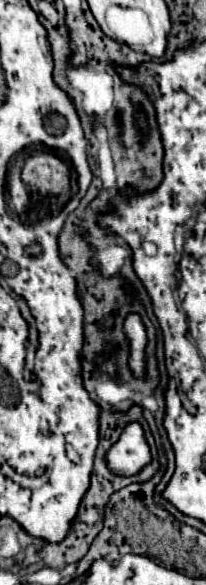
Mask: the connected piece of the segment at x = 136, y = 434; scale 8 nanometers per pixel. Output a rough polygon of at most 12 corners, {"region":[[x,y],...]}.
{"region":[[139,424],[107,452],[113,472],[131,476],[149,462]]}

